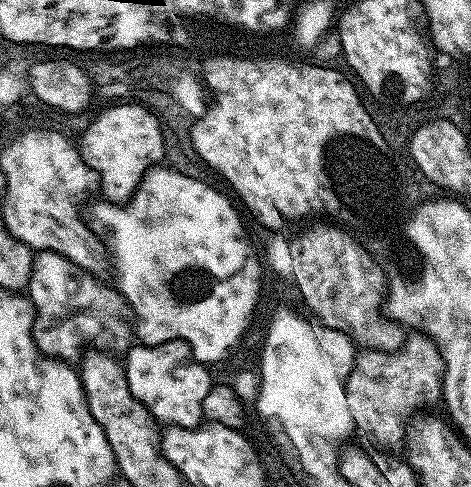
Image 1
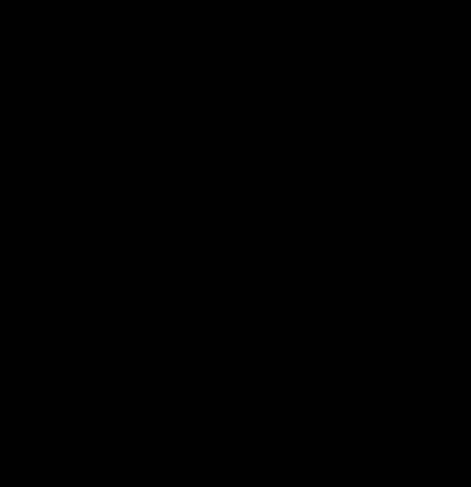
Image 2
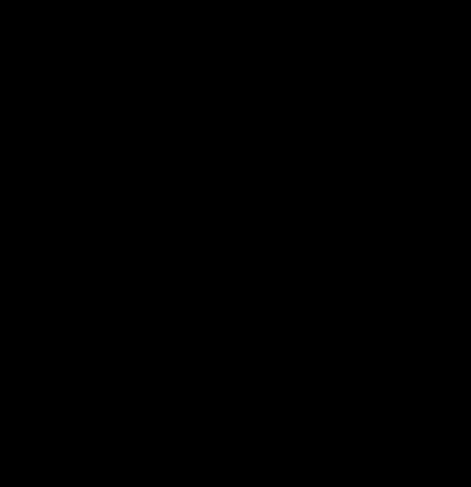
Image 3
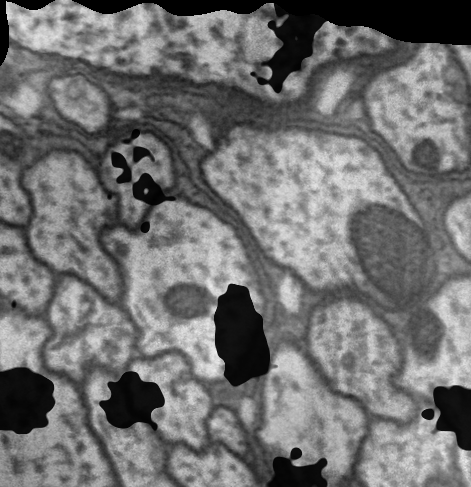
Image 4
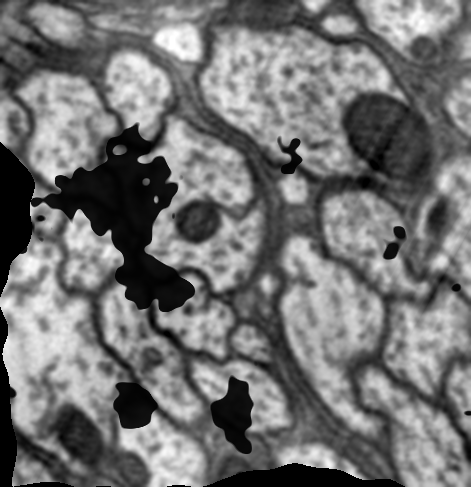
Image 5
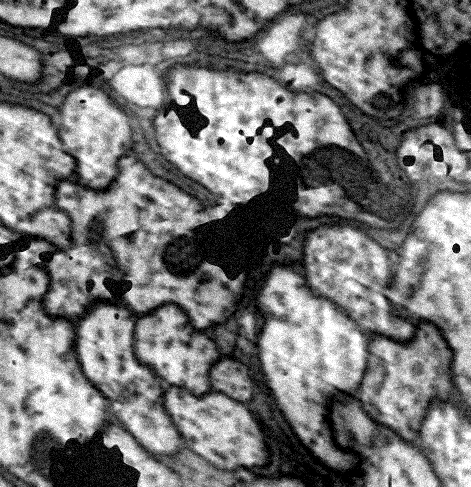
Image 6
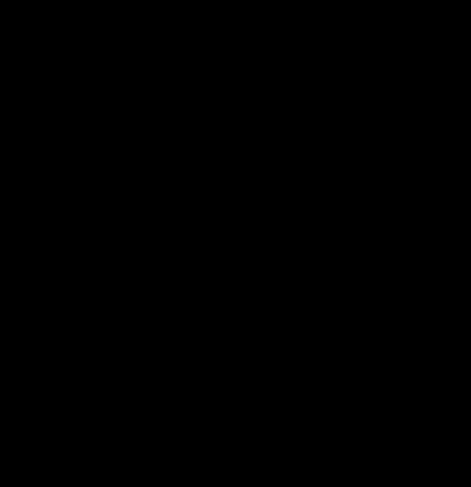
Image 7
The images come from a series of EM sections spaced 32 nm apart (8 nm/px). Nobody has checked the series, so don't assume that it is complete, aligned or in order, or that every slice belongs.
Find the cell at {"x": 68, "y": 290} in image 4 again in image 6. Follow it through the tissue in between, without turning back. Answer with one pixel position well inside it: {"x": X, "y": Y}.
{"x": 82, "y": 272}

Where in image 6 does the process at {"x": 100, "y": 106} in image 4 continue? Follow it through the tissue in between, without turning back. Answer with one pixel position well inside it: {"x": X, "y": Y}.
{"x": 19, "y": 63}

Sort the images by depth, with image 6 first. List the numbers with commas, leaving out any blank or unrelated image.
6, 5, 1, 4

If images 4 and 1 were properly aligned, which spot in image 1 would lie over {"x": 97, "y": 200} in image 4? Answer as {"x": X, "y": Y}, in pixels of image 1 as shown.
{"x": 77, "y": 178}

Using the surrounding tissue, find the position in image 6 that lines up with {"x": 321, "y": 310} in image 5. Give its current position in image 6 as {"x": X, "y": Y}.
{"x": 304, "y": 351}

